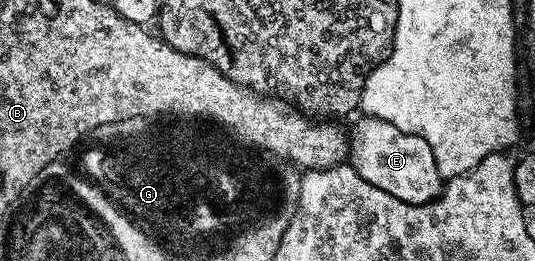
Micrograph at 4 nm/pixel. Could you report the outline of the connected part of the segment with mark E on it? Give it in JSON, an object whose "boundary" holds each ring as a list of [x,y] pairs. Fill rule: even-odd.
{"boundary":[[[363,117],[360,120],[355,127],[355,135],[353,131],[353,142],[349,147],[349,163],[355,172],[365,177],[369,185],[385,189],[385,193],[397,197],[397,201],[413,205],[433,202],[442,191],[445,180],[439,174],[433,149],[429,149],[429,141],[420,135],[405,133],[384,119]]]}

